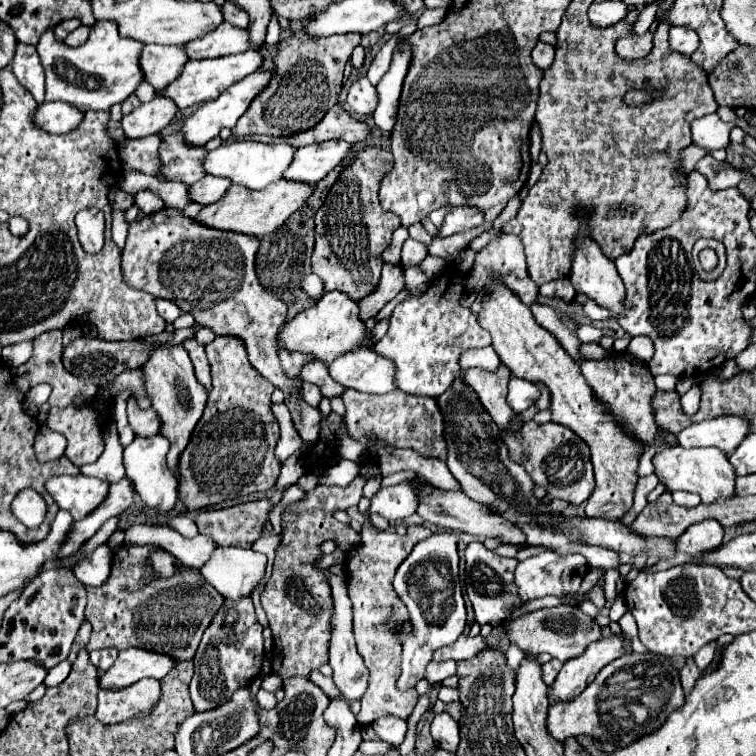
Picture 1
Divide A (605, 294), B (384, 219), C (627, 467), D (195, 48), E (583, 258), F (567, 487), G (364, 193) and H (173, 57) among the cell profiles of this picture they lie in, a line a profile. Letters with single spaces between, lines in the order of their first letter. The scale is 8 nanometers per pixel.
A E
B G
C
D
F
H

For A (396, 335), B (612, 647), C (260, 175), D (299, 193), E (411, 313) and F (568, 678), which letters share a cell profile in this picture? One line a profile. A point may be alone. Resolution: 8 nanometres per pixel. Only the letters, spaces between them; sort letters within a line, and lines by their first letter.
A E
B F
C
D

